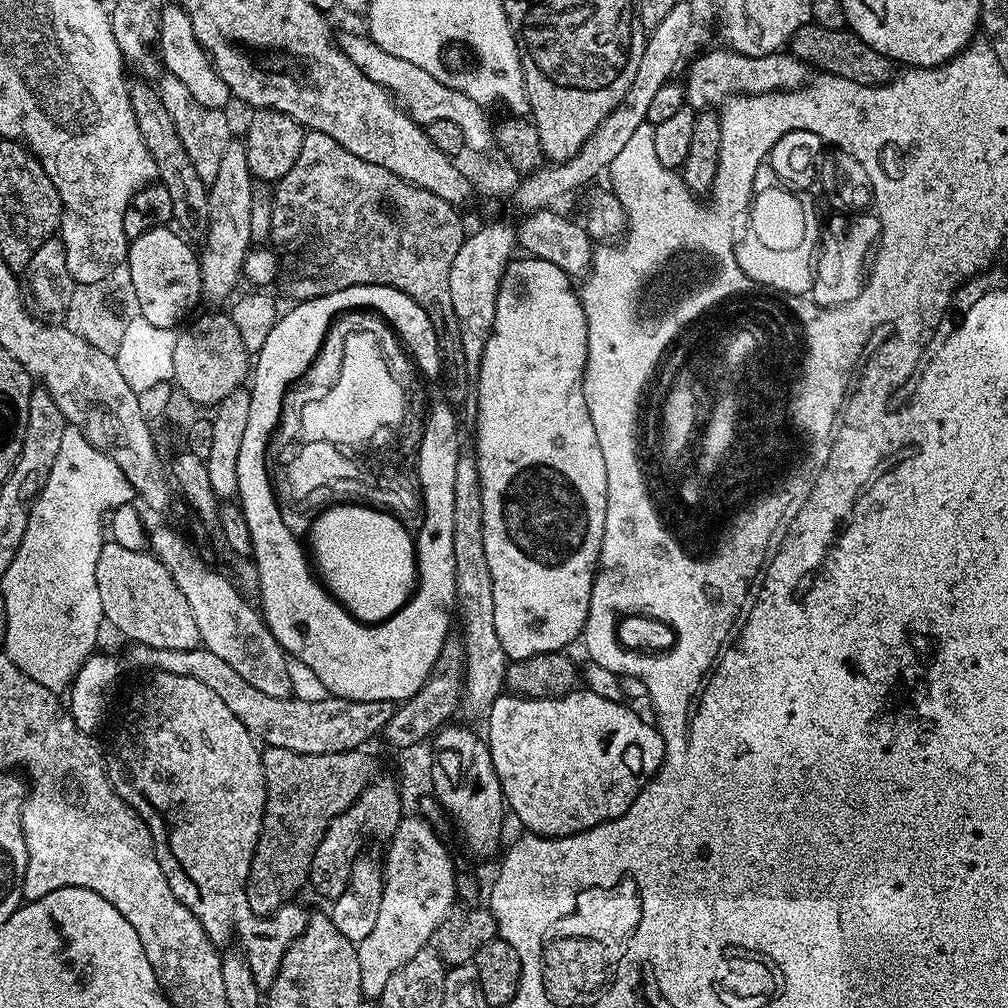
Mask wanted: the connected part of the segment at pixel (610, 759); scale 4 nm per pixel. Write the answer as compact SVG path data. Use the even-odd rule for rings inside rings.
M497 698L487 709L488 712L488 736L486 743L492 761L494 770L498 774L500 788L504 791L504 798L507 807L525 824L529 833L537 836L546 836L555 838L558 836L573 836L575 832L585 832L591 828L598 827L599 824L605 824L607 820L617 820L622 814L626 814L628 807L638 798L638 794L647 786L648 781L652 779L656 769L656 760L662 760L662 751L660 740L656 740L654 728L644 728L643 715L636 713L634 709L627 708L624 702L620 700L597 700L588 698L582 704L558 704L555 700L525 700L523 698ZM532 708L532 716L524 716Z

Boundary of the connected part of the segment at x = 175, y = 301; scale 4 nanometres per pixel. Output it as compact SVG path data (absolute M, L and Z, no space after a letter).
M161 224L129 243L126 269L140 308L139 315L152 326L173 329L188 312L197 311L196 303L202 300L200 257L197 249L190 247L189 241L178 238L168 226Z

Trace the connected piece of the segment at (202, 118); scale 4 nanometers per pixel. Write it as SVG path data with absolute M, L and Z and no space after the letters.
M165 71L163 75L160 84L158 83L161 100L174 120L176 132L184 144L186 154L194 162L194 170L198 170L198 178L202 178L205 186L210 186L218 174L218 165L222 162L222 154L226 154L228 145L234 140L232 128L228 125L227 111L202 106L193 98L190 90L186 90L182 78L178 78L169 71Z

